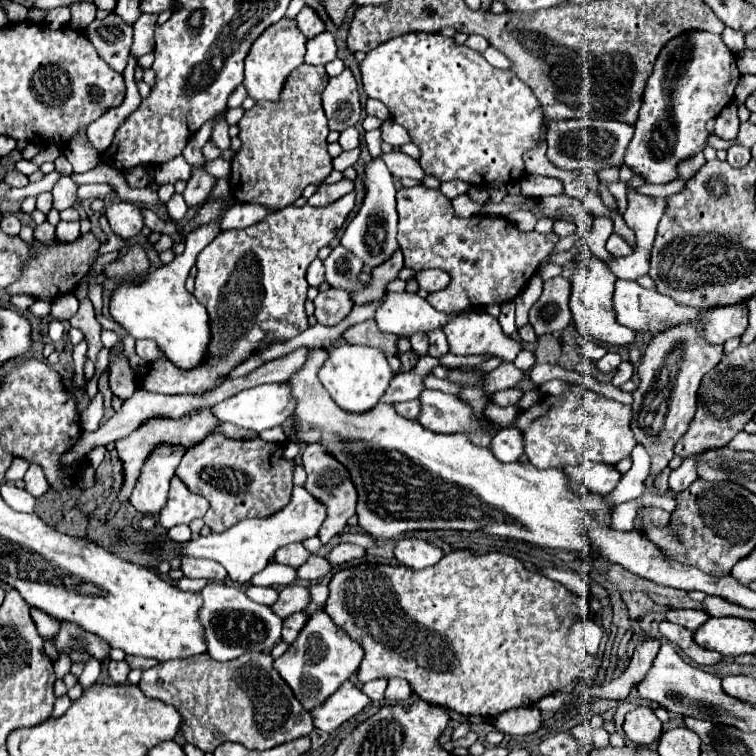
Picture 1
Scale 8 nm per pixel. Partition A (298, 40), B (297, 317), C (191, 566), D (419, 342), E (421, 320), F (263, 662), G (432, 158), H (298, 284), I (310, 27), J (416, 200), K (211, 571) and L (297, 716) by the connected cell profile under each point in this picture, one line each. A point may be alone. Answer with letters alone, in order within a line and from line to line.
A
B H
C K
D
E
F L
G
I
J

